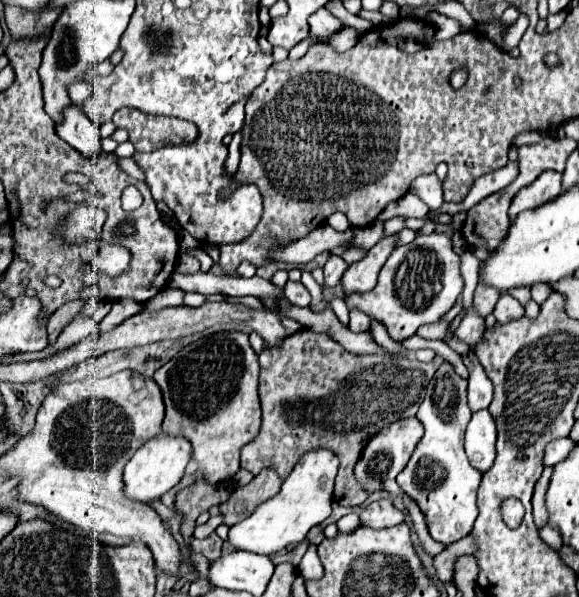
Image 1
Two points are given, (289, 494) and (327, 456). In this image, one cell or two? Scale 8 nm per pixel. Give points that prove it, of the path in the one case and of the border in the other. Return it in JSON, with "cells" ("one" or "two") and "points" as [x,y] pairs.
{"cells":"one","points":[[304,489]]}

